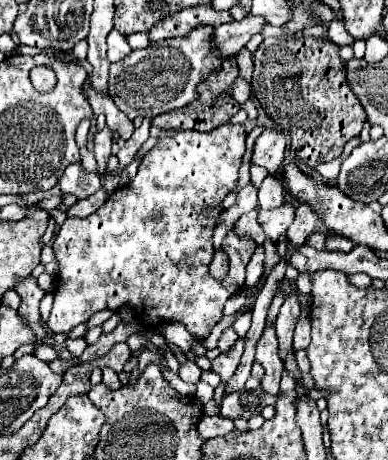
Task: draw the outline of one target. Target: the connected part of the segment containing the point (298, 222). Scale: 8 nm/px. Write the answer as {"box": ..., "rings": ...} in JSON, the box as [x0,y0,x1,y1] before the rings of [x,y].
{"box":[287,204,321,246],"rings":[[[297,204],[295,206],[295,220],[293,220],[291,228],[287,230],[287,236],[289,236],[291,244],[295,244],[295,246],[305,244],[307,236],[313,234],[319,224],[321,224],[321,220],[315,214],[315,210],[307,208],[307,204]]]}

